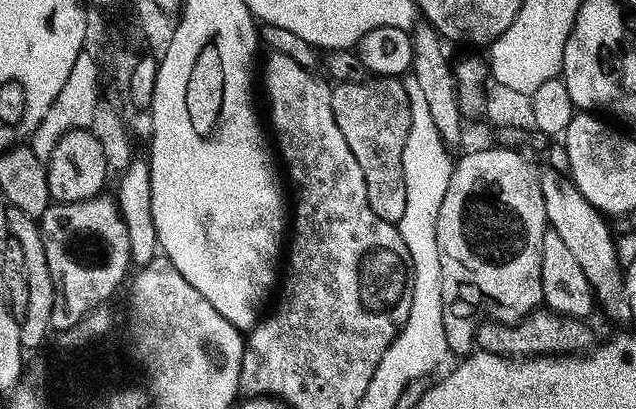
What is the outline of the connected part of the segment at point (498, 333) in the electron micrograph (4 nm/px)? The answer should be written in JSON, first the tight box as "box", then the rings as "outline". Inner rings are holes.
{"box":[476,310,596,358],"outline":[[[535,310],[530,312],[523,320],[516,324],[502,324],[499,320],[489,318],[481,321],[478,328],[476,344],[481,351],[525,358],[527,356],[553,356],[555,354],[582,354],[593,349],[596,339],[590,333],[587,321],[572,316],[562,316],[558,312],[549,310]]]}

